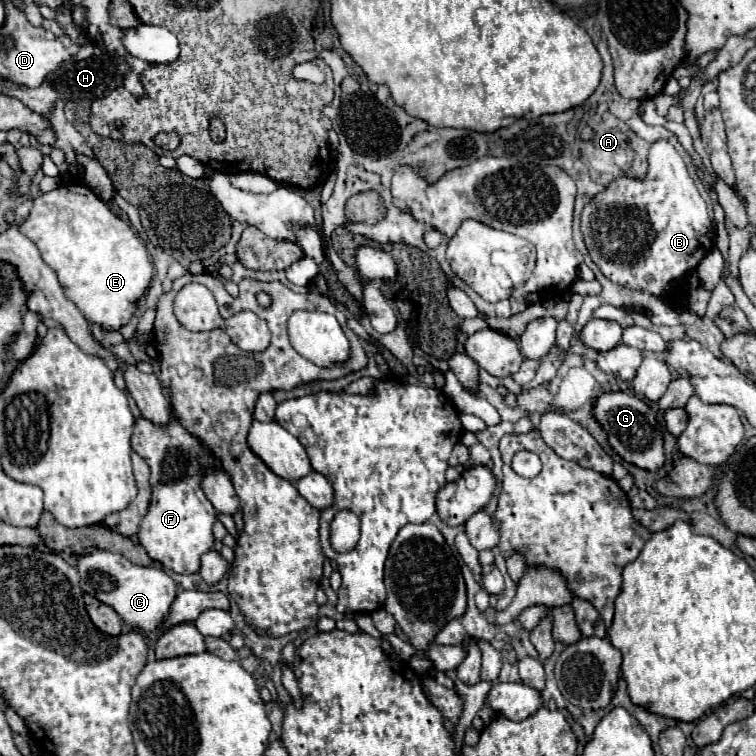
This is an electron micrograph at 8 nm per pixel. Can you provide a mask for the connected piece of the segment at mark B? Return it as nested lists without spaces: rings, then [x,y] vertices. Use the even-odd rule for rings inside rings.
[[[659,139],[649,151],[649,171],[643,181],[619,179],[613,181],[603,193],[589,201],[581,215],[581,231],[591,259],[601,269],[601,273],[629,289],[639,289],[651,293],[659,299],[667,297],[673,289],[681,285],[687,273],[695,271],[699,261],[713,249],[713,221],[707,215],[707,203],[695,187],[687,165],[679,151],[667,141]]]

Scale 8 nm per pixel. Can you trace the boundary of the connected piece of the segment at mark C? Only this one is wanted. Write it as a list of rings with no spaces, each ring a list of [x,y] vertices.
[[[97,549],[87,555],[79,555],[77,559],[77,571],[81,577],[81,589],[101,603],[113,607],[119,617],[139,629],[139,631],[155,631],[163,617],[169,611],[169,605],[173,603],[177,595],[177,587],[173,579],[159,567],[139,567],[127,561],[125,557],[119,557],[119,553]]]

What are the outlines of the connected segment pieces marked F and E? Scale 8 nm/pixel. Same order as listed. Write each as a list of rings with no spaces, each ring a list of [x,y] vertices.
[[[137,419],[131,447],[151,467],[151,505],[139,525],[139,543],[149,557],[173,573],[191,575],[199,571],[199,557],[213,547],[211,527],[215,523],[215,509],[201,489],[201,465],[221,467],[213,453],[203,443],[185,431],[175,419],[169,427],[157,427],[147,419]]]
[[[61,185],[51,193],[43,193],[33,201],[33,209],[27,219],[19,225],[19,231],[29,237],[43,261],[57,273],[59,283],[65,289],[65,297],[77,305],[83,317],[91,323],[101,325],[105,331],[119,331],[135,313],[139,297],[145,293],[153,279],[153,263],[149,261],[149,251],[139,239],[129,223],[117,217],[89,187],[85,185]]]

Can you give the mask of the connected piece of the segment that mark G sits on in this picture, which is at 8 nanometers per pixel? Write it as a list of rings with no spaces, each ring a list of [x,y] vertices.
[[[609,391],[601,393],[593,403],[593,419],[603,427],[611,449],[627,463],[637,465],[639,469],[647,469],[651,473],[663,469],[665,465],[665,449],[663,449],[663,433],[657,421],[657,413],[643,399],[631,395],[629,391]]]

